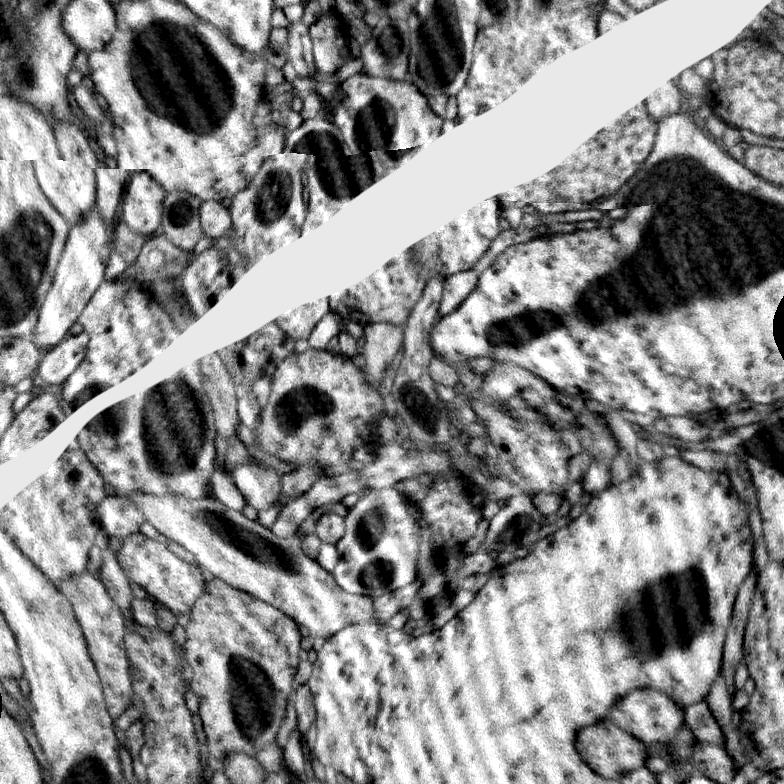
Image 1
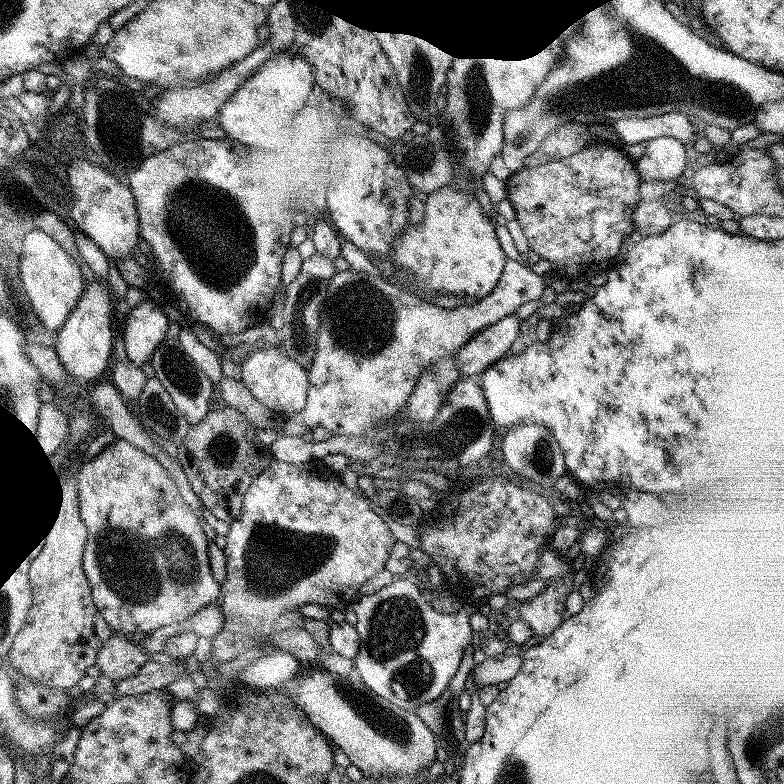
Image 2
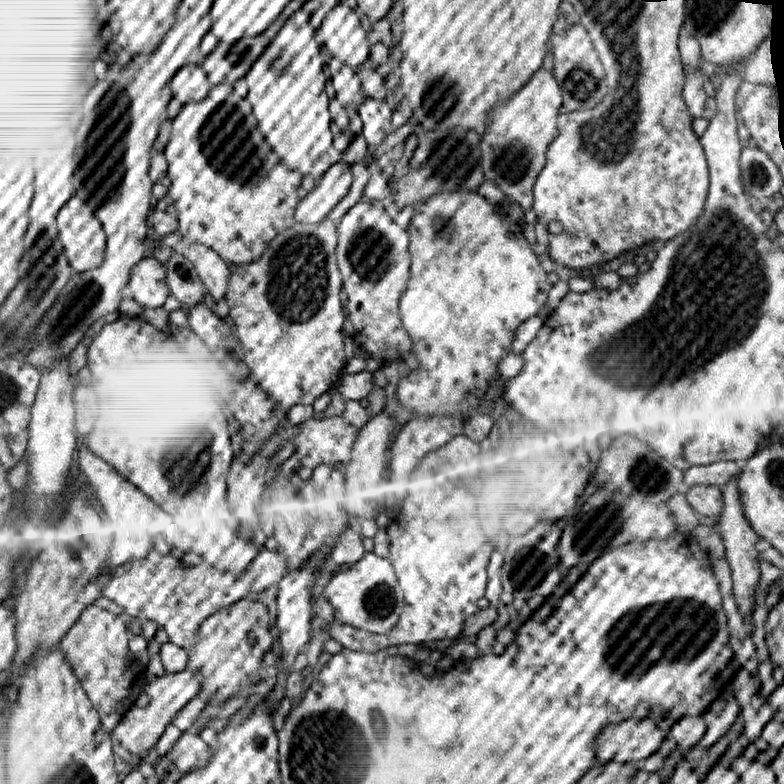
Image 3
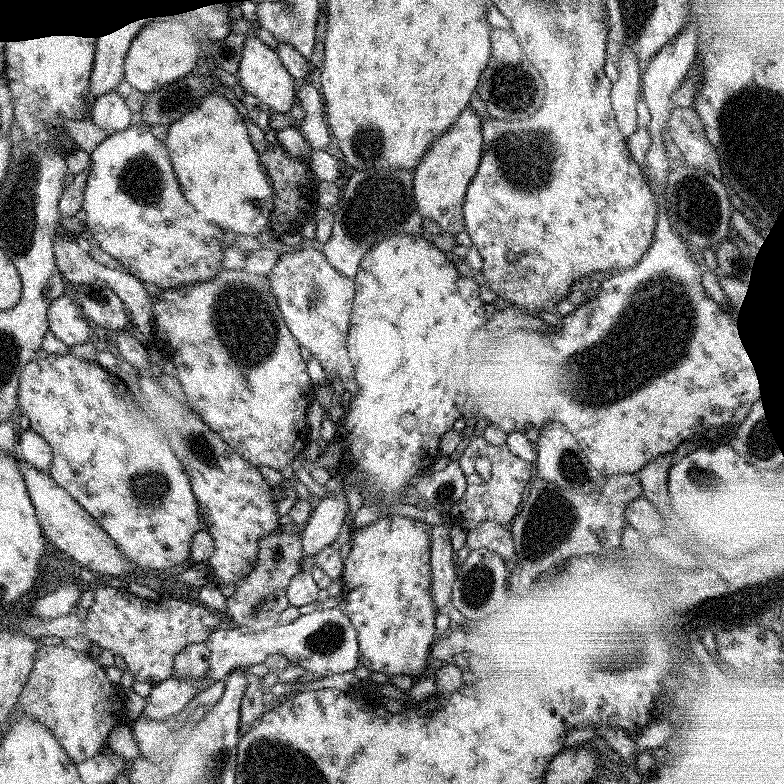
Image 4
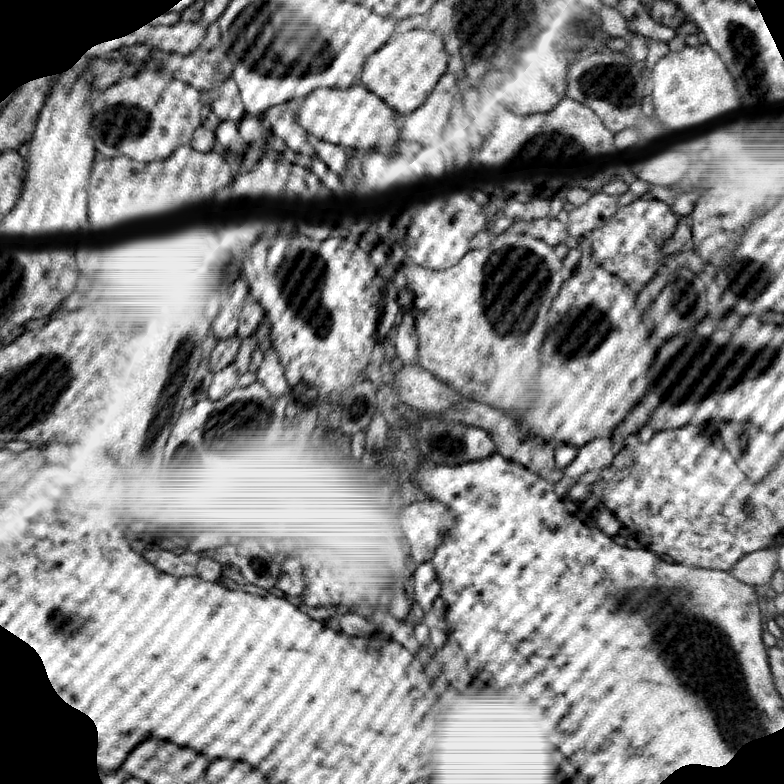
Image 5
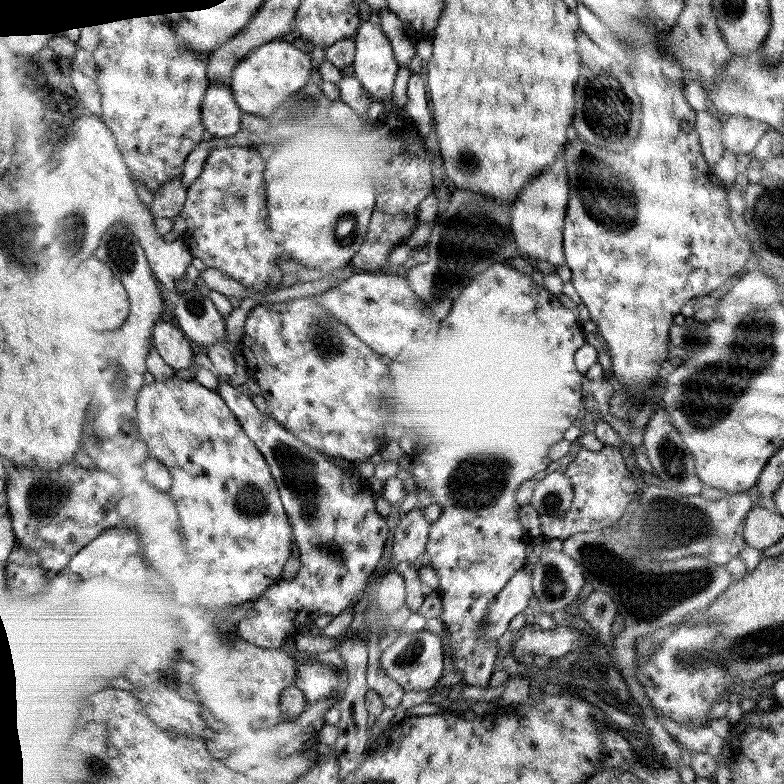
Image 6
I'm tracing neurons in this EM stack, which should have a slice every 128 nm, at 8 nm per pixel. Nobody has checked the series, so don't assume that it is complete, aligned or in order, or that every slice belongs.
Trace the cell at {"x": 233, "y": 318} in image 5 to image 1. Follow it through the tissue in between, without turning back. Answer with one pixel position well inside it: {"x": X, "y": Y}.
{"x": 260, "y": 485}

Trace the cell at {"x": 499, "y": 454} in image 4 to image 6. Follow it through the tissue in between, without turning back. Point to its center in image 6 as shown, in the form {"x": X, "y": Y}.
{"x": 603, "y": 487}

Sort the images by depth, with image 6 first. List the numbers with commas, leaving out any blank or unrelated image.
6, 4, 3, 1, 5, 2

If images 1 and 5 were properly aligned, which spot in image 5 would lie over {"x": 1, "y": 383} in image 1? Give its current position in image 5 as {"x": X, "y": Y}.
{"x": 195, "y": 107}

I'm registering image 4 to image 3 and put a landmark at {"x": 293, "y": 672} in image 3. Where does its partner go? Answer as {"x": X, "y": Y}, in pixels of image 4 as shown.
{"x": 242, "y": 707}

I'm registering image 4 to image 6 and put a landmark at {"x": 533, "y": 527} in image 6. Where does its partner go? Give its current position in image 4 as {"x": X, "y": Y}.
{"x": 445, "y": 525}

